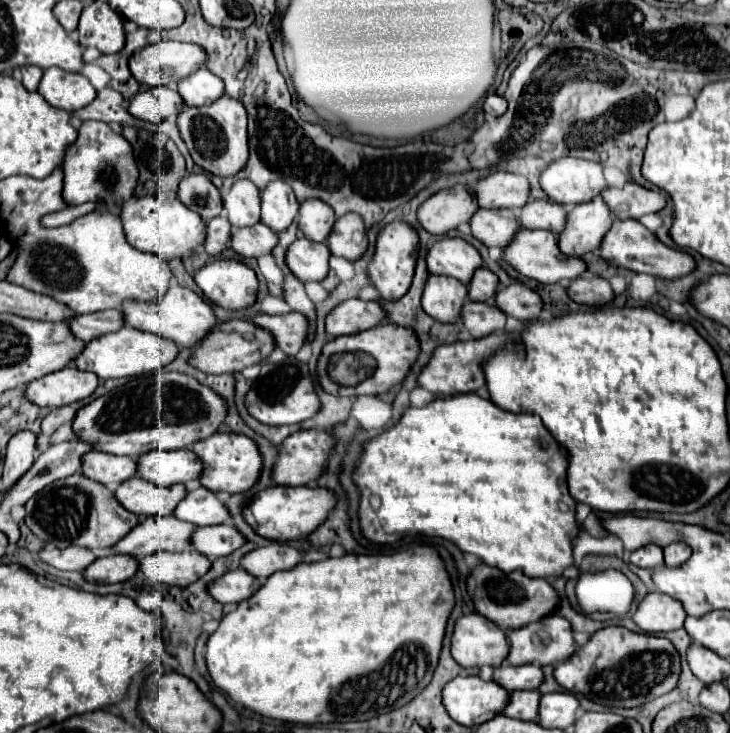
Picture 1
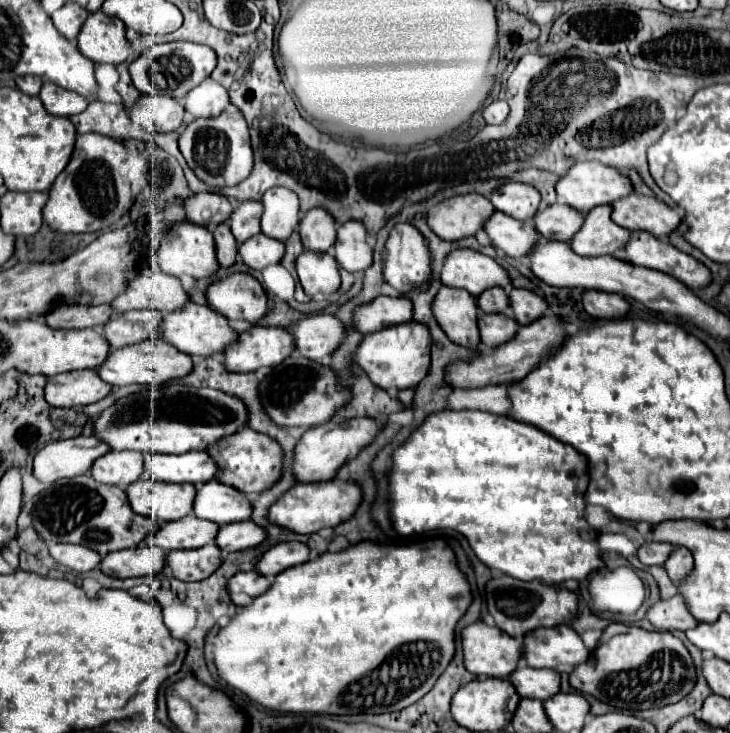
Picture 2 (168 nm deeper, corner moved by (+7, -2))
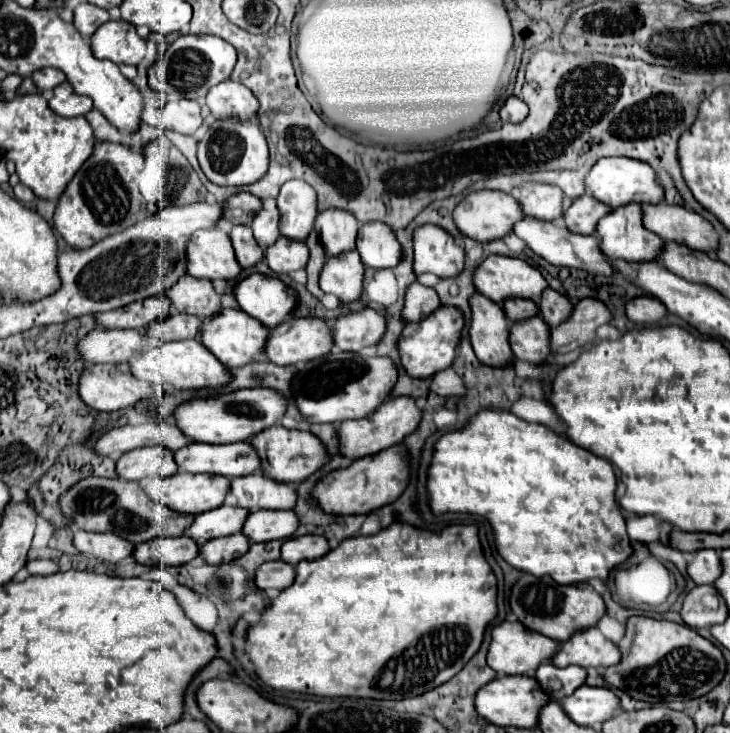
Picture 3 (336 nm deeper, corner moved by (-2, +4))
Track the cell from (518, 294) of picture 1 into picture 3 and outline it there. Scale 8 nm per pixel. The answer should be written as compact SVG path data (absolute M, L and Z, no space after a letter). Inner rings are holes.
M546 289L542 295L540 295L540 301L538 301L538 311L540 311L540 317L548 323L548 325L558 325L562 323L568 313L572 311L572 303L568 301L566 295L554 291L554 289Z

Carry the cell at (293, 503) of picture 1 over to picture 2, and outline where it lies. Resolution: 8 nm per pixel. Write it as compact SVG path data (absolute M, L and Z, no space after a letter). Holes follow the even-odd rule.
M321 481L321 483L299 483L289 489L269 511L269 521L291 529L295 533L317 533L323 527L337 527L339 523L353 517L361 505L363 489L355 481Z

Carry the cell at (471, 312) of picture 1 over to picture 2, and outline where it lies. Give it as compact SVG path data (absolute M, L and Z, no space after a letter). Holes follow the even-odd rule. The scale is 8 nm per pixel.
M479 313L481 341L487 347L499 347L499 343L511 341L517 335L519 323L505 313Z

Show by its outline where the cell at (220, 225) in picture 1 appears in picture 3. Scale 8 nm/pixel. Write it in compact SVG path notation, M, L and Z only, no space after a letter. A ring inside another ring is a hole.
M234 225L230 229L230 239L236 251L236 259L242 267L254 267L264 257L264 251L254 241L252 229L248 225Z

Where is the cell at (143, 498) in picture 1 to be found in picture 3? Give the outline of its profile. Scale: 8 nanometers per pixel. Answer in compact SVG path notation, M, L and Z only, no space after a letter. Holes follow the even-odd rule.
M176 473L156 479L146 487L146 493L156 501L166 503L166 507L174 509L176 513L198 515L222 505L228 487L228 479L220 475Z

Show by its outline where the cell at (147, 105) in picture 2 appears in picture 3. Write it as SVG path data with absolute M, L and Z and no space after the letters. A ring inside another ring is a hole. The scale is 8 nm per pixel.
M170 99L158 113L158 127L162 131L170 129L182 135L194 135L196 129L202 125L200 105L190 99Z

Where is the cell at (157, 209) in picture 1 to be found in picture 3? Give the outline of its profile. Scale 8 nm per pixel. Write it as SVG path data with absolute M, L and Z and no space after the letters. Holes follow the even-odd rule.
M220 225L190 237L186 245L186 273L204 279L234 279L240 273L230 237Z

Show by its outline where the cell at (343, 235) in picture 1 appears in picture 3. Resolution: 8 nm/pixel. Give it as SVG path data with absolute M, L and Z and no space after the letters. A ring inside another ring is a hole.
M370 221L358 229L356 249L366 267L384 269L394 267L400 261L400 243L394 237L394 231L384 225Z

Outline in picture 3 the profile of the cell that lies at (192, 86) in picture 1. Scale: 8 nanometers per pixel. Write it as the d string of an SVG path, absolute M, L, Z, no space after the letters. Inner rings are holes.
M230 79L214 85L206 95L206 105L216 119L236 117L236 119L256 119L258 99L242 83Z

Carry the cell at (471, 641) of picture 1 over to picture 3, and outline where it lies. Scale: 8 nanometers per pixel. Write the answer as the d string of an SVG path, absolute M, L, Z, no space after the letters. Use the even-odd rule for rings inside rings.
M504 621L492 629L492 641L488 647L488 665L498 673L498 675L530 675L534 677L534 671L538 669L540 663L548 661L558 647L558 641L538 635L536 631L526 629L518 621Z

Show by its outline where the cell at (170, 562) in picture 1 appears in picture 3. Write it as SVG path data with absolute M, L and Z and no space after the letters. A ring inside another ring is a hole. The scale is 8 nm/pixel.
M234 533L228 537L206 541L204 545L200 545L200 555L210 565L222 565L222 563L230 563L242 557L248 551L248 545L250 541L242 533Z

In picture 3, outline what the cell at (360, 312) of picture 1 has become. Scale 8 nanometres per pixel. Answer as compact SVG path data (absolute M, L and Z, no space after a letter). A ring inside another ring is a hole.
M418 281L406 289L404 307L402 307L402 321L420 321L428 317L432 311L440 307L440 299L432 287L424 287Z

